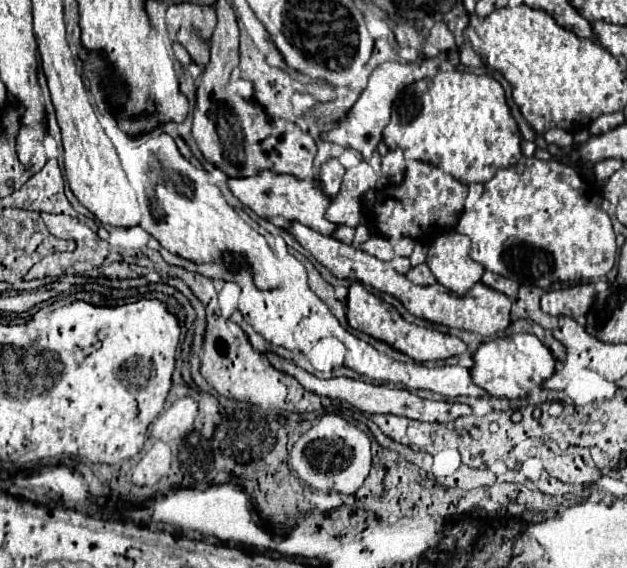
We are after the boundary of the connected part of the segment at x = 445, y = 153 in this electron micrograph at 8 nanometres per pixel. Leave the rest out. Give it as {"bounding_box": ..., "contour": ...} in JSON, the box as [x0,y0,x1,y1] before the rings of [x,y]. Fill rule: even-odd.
{"bounding_box":[382,70,522,184],"contour":[[[440,70],[434,78],[424,78],[406,86],[394,102],[392,120],[384,128],[382,136],[388,148],[402,148],[406,160],[430,162],[466,184],[488,182],[498,168],[514,166],[522,158],[522,138],[506,104],[504,88],[488,74],[476,76],[470,72]]]}

